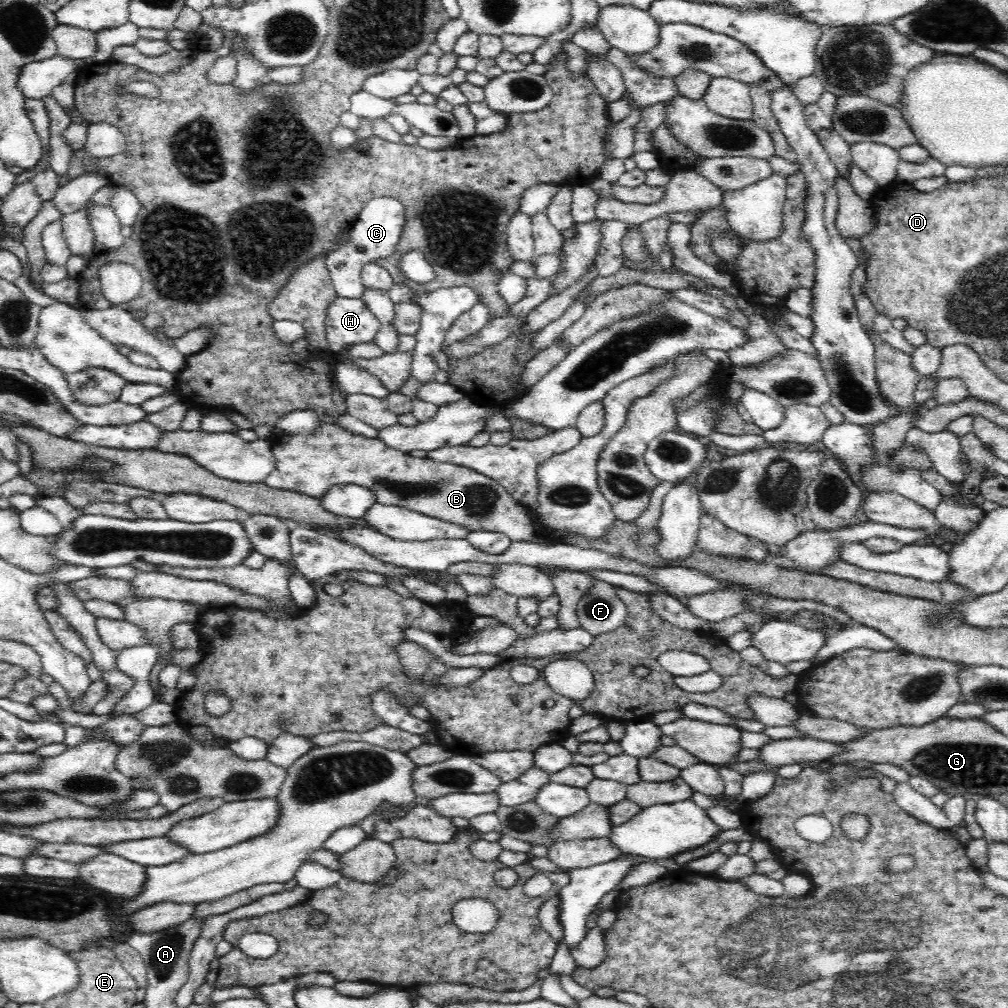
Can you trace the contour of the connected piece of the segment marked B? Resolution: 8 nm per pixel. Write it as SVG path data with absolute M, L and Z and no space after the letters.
M320 422L320 428L314 434L284 434L271 438L272 454L275 458L275 467L265 483L272 488L293 490L303 495L320 498L326 491L338 484L357 484L369 488L376 495L380 504L398 506L445 520L452 524L461 524L470 531L484 530L507 534L511 540L532 541L536 543L558 543L558 540L549 540L533 527L526 506L517 500L498 482L473 468L458 466L448 462L438 462L423 454L410 454L392 448L378 437L366 438L354 434L339 424Z

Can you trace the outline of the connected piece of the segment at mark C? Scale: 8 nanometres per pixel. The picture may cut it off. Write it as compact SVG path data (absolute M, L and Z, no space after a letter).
M391 197L374 198L360 211L356 222L350 228L348 240L343 246L326 257L326 267L331 276L338 297L361 298L365 286L361 281L361 270L376 258L388 258L398 248L405 219L405 206Z

